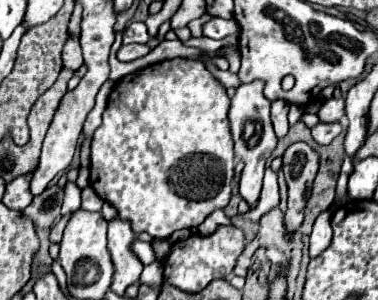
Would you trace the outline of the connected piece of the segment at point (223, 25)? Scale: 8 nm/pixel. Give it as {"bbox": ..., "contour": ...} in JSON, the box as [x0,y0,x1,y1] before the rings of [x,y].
{"bbox":[204,18,238,40],"contour":[[[214,18],[204,26],[204,36],[214,38],[214,40],[222,40],[226,36],[238,36],[238,24],[234,22],[234,18],[224,20],[224,18]]]}

